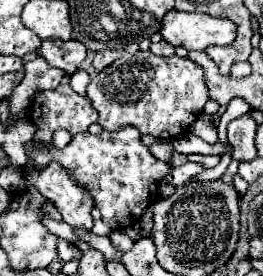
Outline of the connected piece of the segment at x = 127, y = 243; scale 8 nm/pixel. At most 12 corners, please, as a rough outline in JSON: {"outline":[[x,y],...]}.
{"outline":[[113,230],[113,248],[119,252],[129,252],[133,240],[121,230]]}

